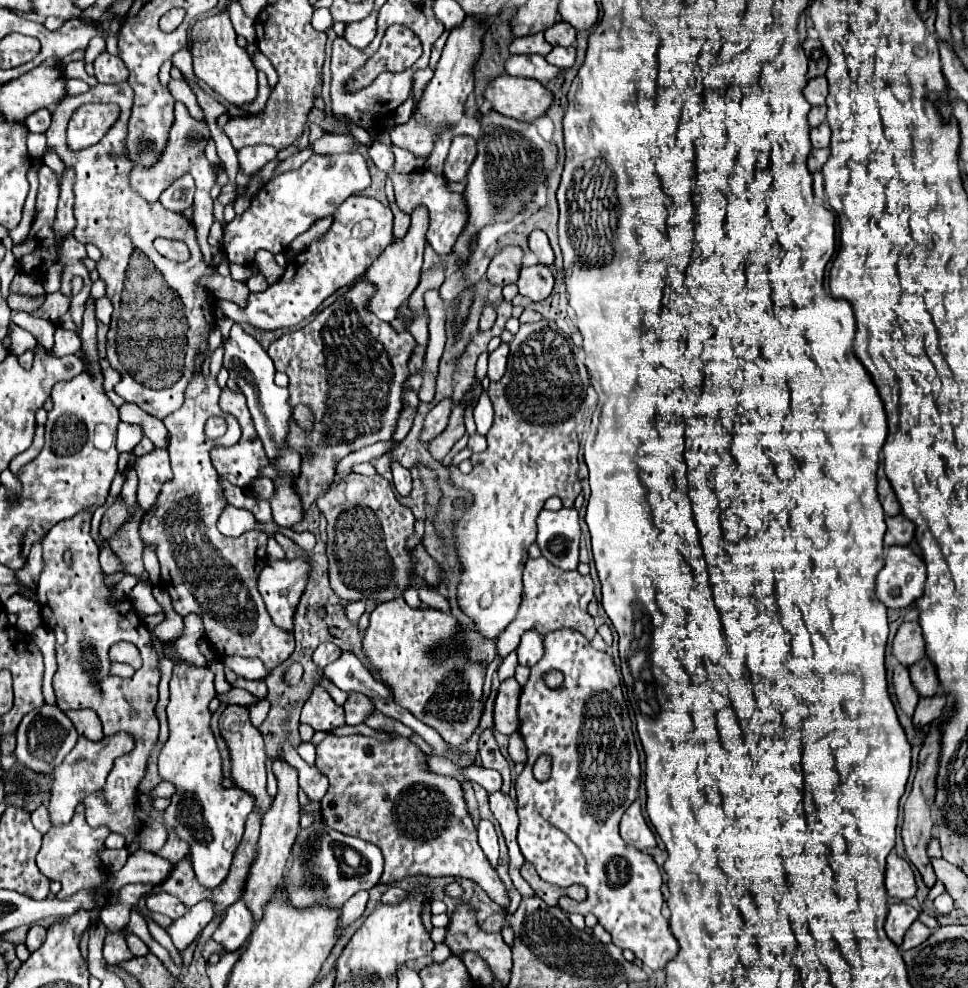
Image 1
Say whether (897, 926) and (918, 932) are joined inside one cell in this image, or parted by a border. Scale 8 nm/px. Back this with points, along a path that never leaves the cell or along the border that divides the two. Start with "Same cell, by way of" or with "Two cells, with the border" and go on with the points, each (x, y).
Two cells, with the border (900, 946), (904, 941), (905, 933), (908, 932), (909, 927), (911, 927), (911, 925), (918, 918)

